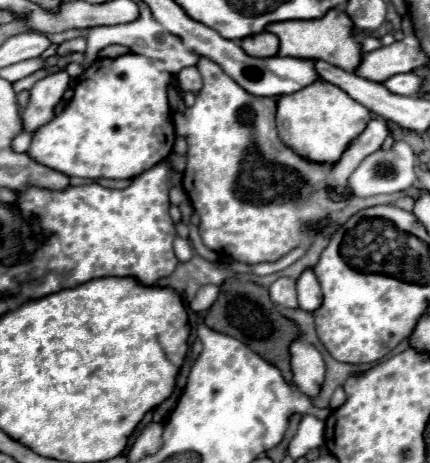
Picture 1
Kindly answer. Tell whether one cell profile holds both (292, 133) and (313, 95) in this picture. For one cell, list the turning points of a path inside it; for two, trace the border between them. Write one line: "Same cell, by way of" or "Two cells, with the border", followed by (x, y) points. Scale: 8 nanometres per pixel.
Same cell, by way of (294, 129)

